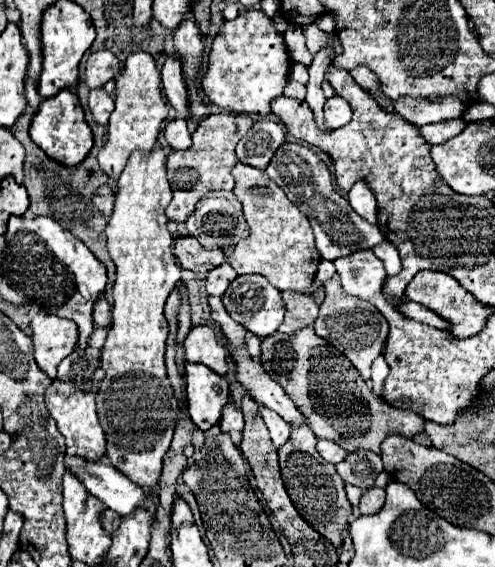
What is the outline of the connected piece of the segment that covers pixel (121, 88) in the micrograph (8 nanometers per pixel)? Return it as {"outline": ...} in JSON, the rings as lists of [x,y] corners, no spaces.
{"outline":[[[148,52],[130,54],[120,78],[116,78],[116,108],[108,122],[108,142],[102,146],[98,154],[100,168],[116,182],[116,178],[122,174],[128,162],[128,156],[134,150],[148,152],[156,146],[156,136],[166,118],[168,104],[166,98],[162,96],[160,72],[156,68],[154,58]]]}

